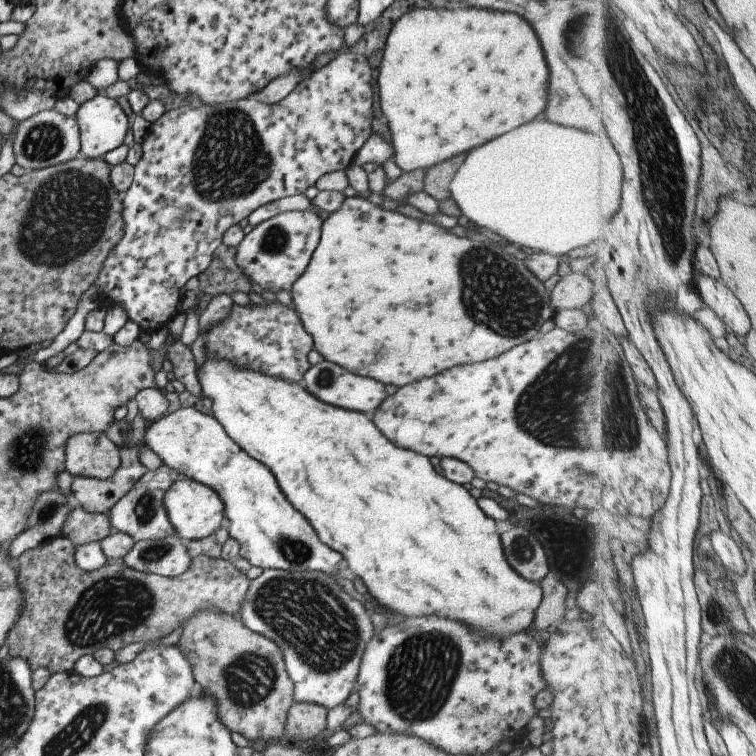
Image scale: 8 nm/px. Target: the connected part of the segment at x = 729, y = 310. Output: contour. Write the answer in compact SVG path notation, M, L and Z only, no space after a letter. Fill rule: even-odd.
M703 274L701 278L697 278L696 284L698 287L701 300L714 310L719 318L723 319L725 326L733 332L737 332L741 338L751 330L751 320L747 310L743 308L741 300L725 286L723 280L711 278L707 274Z

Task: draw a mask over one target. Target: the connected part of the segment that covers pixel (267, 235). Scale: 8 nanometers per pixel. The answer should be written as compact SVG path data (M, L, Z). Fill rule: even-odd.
M311 210L285 211L265 219L253 226L236 246L235 264L243 270L248 281L261 286L262 290L289 292L319 244L321 224L319 214Z

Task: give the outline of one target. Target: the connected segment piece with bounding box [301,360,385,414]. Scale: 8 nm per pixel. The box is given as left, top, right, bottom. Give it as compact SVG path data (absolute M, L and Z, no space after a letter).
M325 360L310 366L309 370L303 374L301 381L311 394L315 394L315 398L321 398L327 404L347 408L347 410L355 410L355 412L363 412L363 414L369 414L371 410L375 410L377 404L385 398L383 384L379 384L377 380L351 374L351 372L339 368L337 364Z

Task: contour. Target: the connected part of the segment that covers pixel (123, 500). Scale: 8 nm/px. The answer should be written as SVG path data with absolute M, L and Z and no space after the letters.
M165 465L155 470L147 469L147 472L108 510L107 515L112 530L127 534L134 541L157 540L175 535L162 506L162 496L165 490L179 477L180 475L175 470L171 470Z

